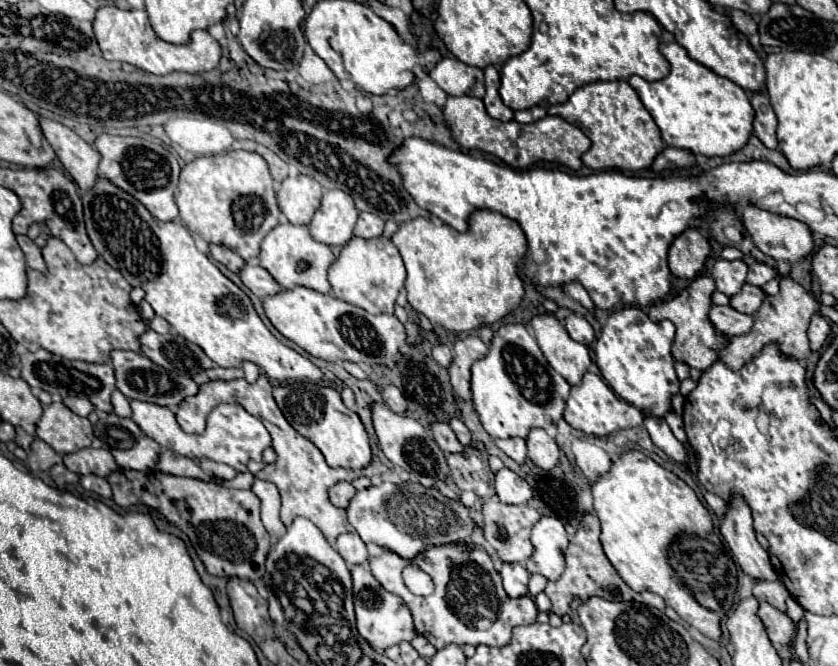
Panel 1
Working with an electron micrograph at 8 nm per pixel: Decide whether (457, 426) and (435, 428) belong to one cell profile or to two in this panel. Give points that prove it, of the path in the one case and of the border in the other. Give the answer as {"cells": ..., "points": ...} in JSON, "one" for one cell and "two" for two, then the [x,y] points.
{"cells":"two","points":[[449,423],[451,430],[453,430],[455,436],[457,437],[457,440],[459,440],[459,442],[465,448]]}

